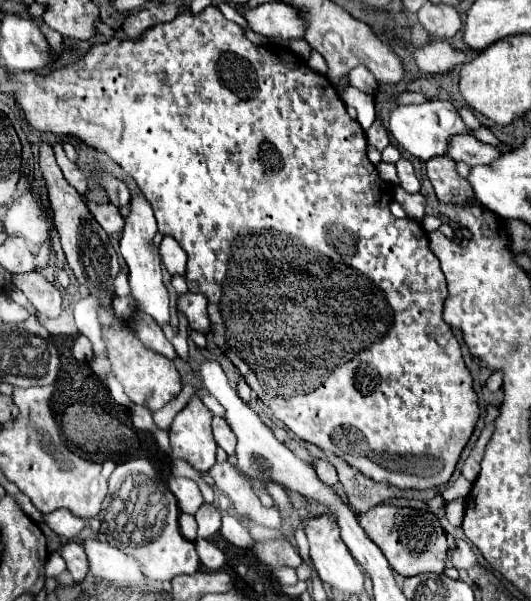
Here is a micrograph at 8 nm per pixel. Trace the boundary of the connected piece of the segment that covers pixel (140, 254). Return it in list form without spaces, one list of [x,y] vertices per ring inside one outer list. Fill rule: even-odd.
[[[143,195],[131,197],[131,213],[125,219],[125,231],[121,239],[121,255],[129,267],[129,285],[131,285],[131,295],[137,301],[137,309],[151,315],[159,327],[169,325],[171,315],[169,315],[169,295],[163,285],[161,277],[161,257],[159,251],[153,245],[153,237],[157,233],[157,223],[151,211],[151,205]]]

